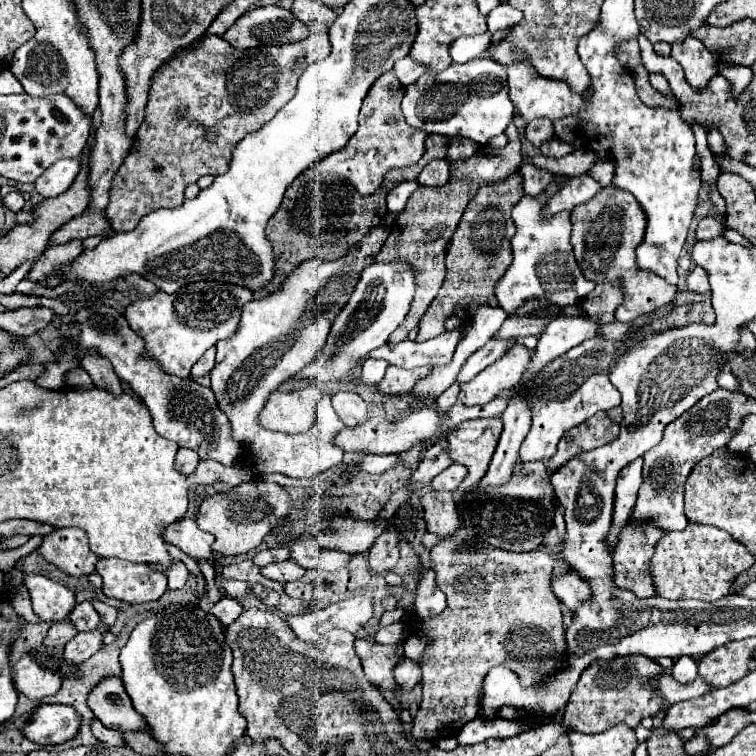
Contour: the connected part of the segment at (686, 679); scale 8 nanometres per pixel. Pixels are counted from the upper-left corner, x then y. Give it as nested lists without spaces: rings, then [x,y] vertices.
[[[679,657],[671,669],[673,677],[681,683],[691,683],[697,677],[697,661],[691,657]]]

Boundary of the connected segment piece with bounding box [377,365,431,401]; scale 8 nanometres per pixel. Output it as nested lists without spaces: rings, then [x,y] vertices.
[[[427,366],[417,367],[414,369],[401,369],[401,367],[389,367],[389,375],[381,379],[377,385],[377,393],[381,395],[383,401],[387,399],[405,399],[411,392],[414,385],[421,379],[425,378],[431,369]]]

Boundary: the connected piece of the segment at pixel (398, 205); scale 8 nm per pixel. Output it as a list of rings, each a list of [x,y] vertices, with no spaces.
[[[405,180],[396,185],[387,195],[387,209],[388,213],[394,216],[400,215],[405,205],[419,184],[417,180]]]

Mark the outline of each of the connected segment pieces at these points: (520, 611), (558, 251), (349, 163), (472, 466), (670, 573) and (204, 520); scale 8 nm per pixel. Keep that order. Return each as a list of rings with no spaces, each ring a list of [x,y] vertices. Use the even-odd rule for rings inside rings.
[[[429,491],[421,497],[421,507],[425,513],[423,519],[427,523],[427,531],[445,537],[445,541],[433,547],[431,565],[437,571],[437,585],[447,595],[447,607],[441,615],[423,621],[423,633],[431,643],[425,647],[419,663],[423,671],[423,701],[411,727],[411,735],[417,741],[433,741],[439,737],[455,737],[463,725],[481,715],[479,693],[483,693],[483,677],[495,665],[503,665],[517,673],[517,677],[527,687],[543,685],[543,681],[559,673],[559,669],[567,669],[567,639],[561,605],[551,593],[553,559],[545,551],[539,549],[531,553],[509,553],[469,537],[465,531],[461,531],[463,527],[457,513],[457,505],[453,501],[453,493]],[[461,545],[479,545],[481,549],[475,553],[459,553],[457,547]]]
[[[551,181],[539,197],[525,195],[513,207],[511,217],[517,227],[517,233],[511,239],[513,263],[495,285],[499,305],[507,315],[515,315],[529,299],[545,299],[547,303],[561,307],[575,305],[595,287],[593,281],[583,277],[583,271],[571,253],[571,211],[559,211],[551,217],[543,217],[545,213],[541,209],[547,205],[547,197],[551,197],[555,189],[559,189],[559,181]]]
[[[393,71],[379,77],[379,81],[375,81],[375,85],[371,85],[367,97],[363,99],[357,133],[347,141],[347,145],[343,149],[317,161],[319,171],[345,177],[355,185],[355,189],[361,195],[371,195],[379,189],[379,185],[389,169],[407,167],[407,165],[417,163],[425,151],[427,133],[405,123],[405,117],[401,113],[403,93],[405,93],[405,89]]]
[[[473,419],[455,427],[449,437],[449,451],[455,463],[469,467],[469,473],[459,488],[458,494],[469,493],[479,481],[483,473],[487,473],[487,465],[491,463],[491,453],[495,453],[495,445],[499,441],[499,433],[503,433],[503,423],[499,419]]]
[[[689,523],[685,531],[663,533],[655,557],[651,559],[651,573],[657,585],[657,595],[663,599],[717,601],[729,595],[735,577],[747,571],[753,563],[755,557],[747,553],[745,547],[731,535],[727,535],[723,529]]]
[[[249,481],[239,485],[239,489],[235,489],[229,495],[207,497],[199,507],[197,523],[201,531],[209,531],[215,535],[215,543],[213,543],[215,553],[223,557],[239,555],[263,543],[265,535],[269,535],[275,523],[285,519],[293,507],[295,507],[293,499],[281,485],[269,481]]]

